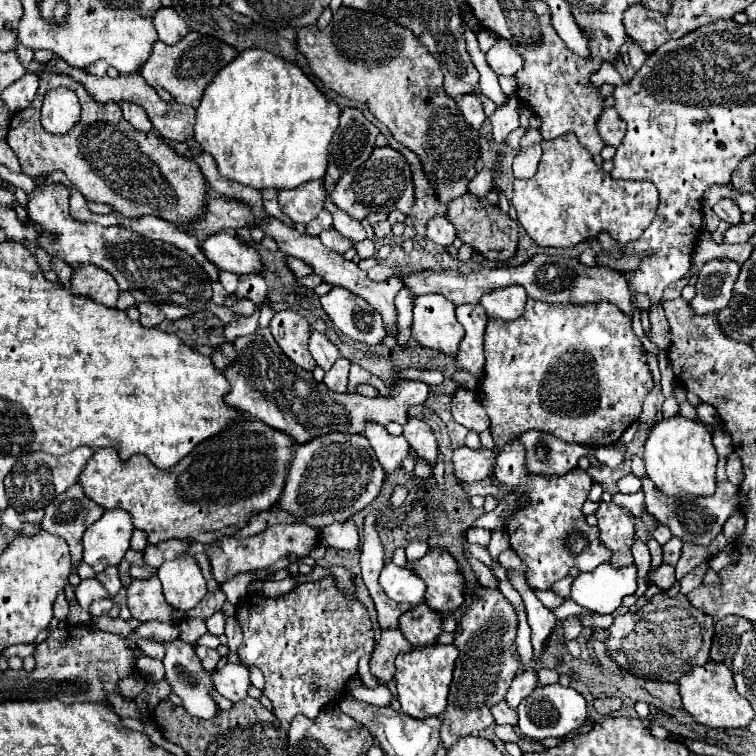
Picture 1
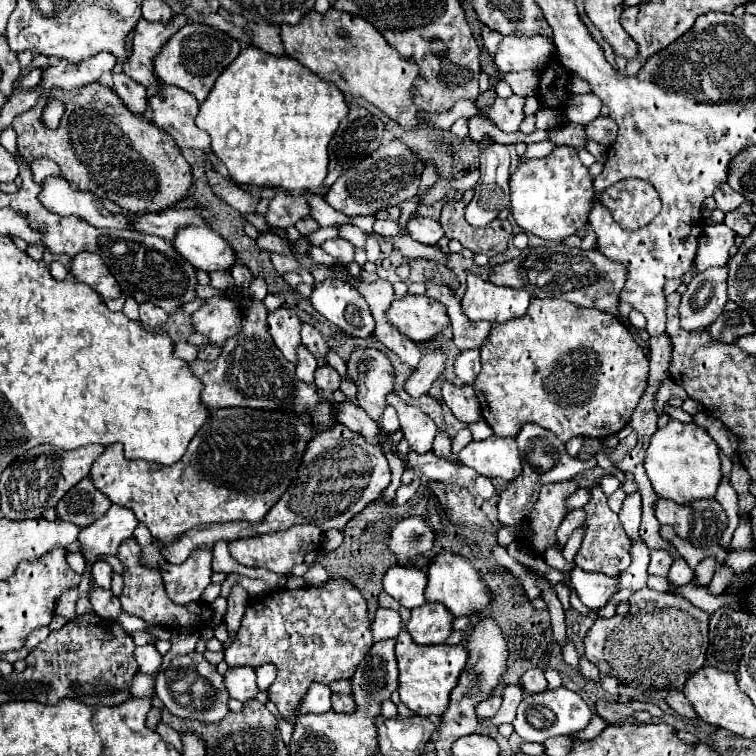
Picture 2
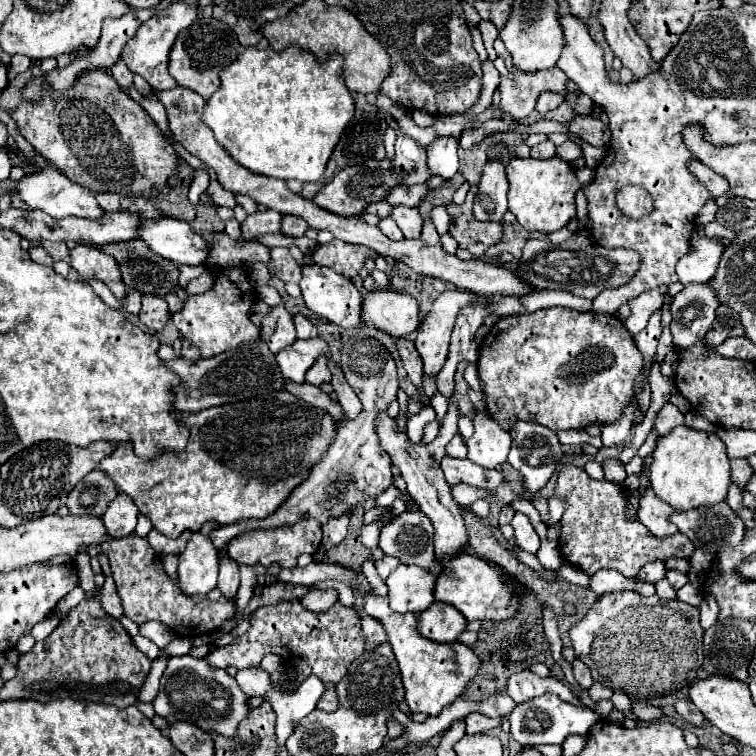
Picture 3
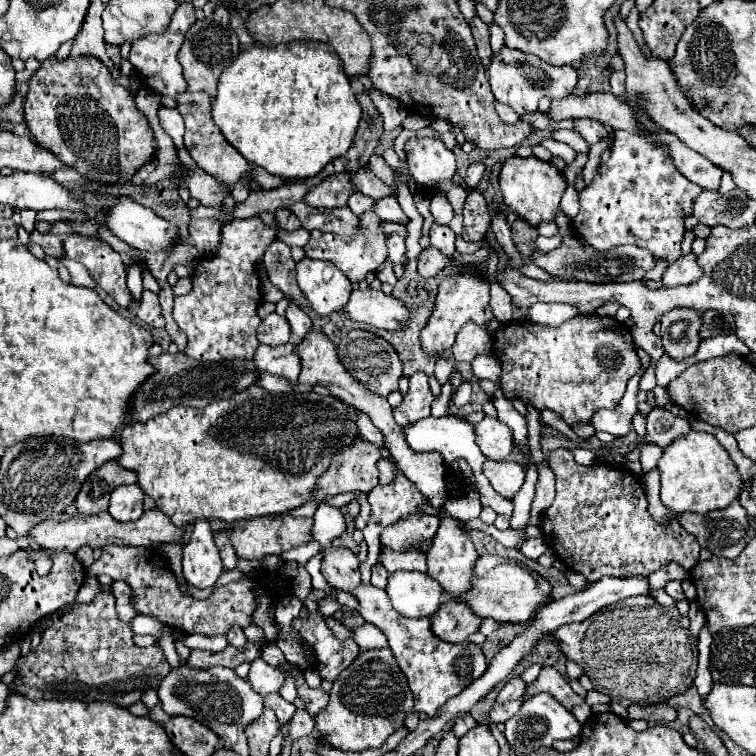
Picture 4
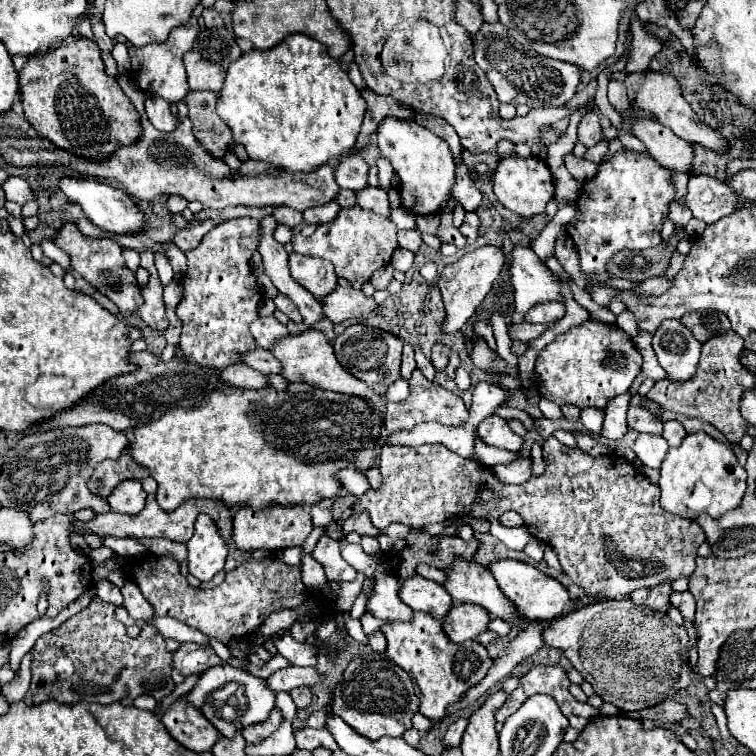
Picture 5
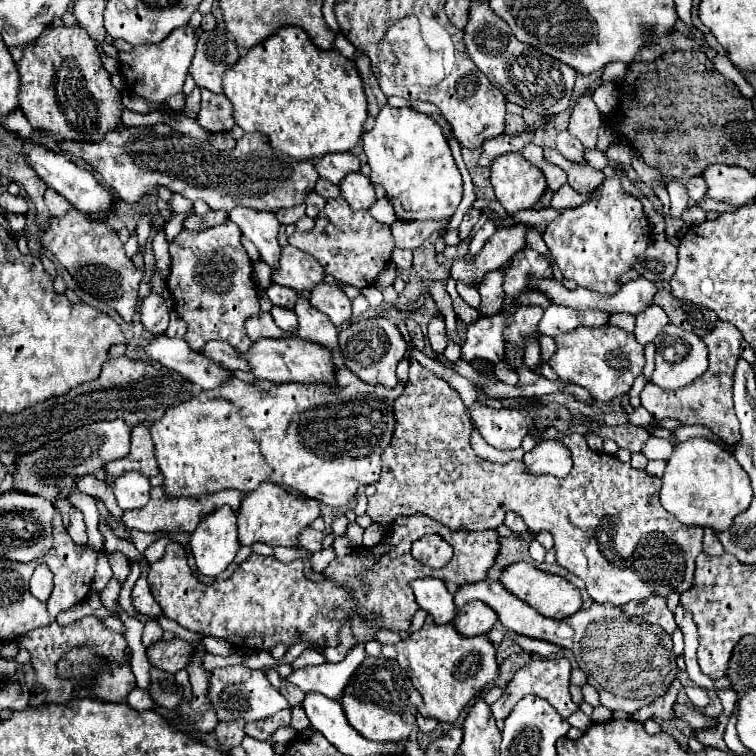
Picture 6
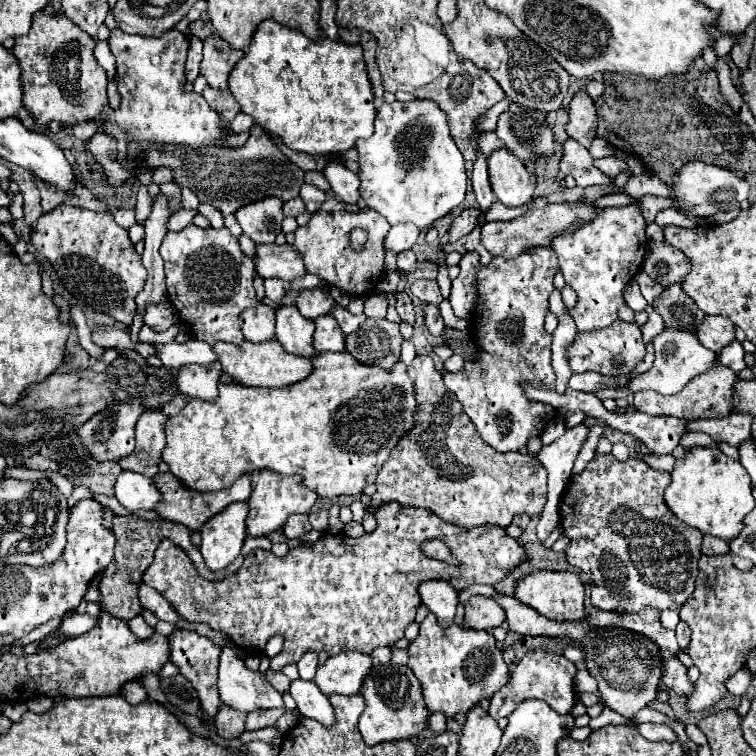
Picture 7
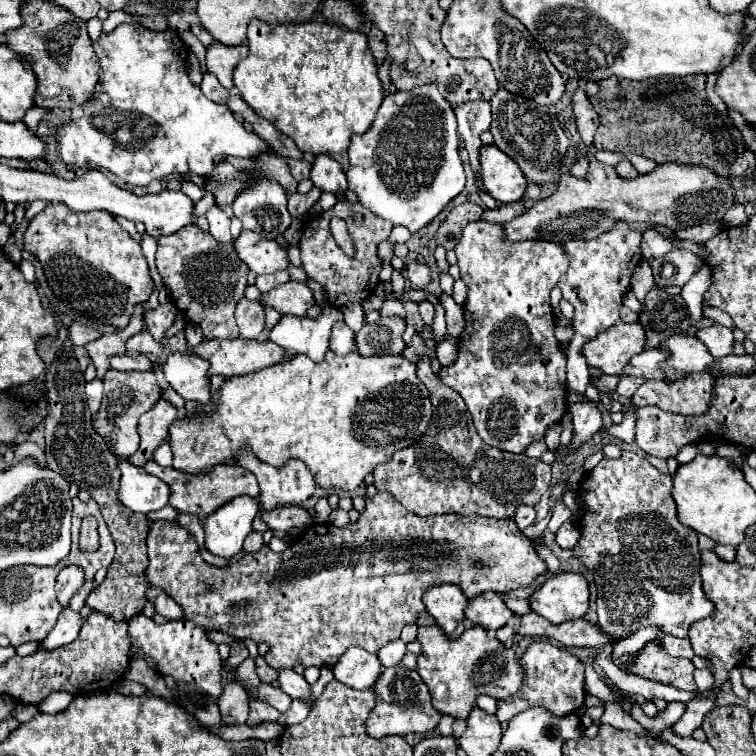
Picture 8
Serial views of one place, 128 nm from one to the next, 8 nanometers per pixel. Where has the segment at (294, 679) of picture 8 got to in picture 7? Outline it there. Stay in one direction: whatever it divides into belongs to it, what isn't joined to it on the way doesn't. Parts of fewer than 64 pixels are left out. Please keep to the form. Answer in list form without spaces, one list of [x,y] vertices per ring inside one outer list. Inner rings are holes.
[[[298,678],[290,684],[290,694],[296,700],[296,706],[302,716],[314,718],[326,726],[334,722],[334,710],[330,708],[328,698],[320,692],[320,688],[314,682]]]

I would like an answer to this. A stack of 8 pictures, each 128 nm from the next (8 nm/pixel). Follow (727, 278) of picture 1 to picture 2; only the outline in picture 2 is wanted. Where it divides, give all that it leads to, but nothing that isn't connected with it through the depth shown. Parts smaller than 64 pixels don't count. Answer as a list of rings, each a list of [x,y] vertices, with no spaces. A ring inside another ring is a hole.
[[[722,266],[692,278],[680,300],[680,328],[686,332],[706,330],[722,314],[728,300],[726,276],[726,266]]]

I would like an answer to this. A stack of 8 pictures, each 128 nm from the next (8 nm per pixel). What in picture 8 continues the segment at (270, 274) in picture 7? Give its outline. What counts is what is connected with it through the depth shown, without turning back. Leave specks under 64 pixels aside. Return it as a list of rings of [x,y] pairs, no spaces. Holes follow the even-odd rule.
[[[242,230],[234,240],[234,250],[238,258],[254,272],[254,274],[270,274],[276,270],[288,268],[288,252],[274,240],[266,240],[256,232]]]

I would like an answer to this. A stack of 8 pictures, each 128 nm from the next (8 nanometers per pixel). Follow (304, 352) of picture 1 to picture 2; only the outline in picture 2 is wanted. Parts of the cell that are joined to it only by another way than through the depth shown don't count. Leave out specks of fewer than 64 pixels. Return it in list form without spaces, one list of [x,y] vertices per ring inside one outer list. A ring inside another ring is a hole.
[[[278,308],[268,314],[268,334],[272,336],[278,350],[286,356],[286,360],[296,360],[296,348],[300,342],[300,320],[290,308]]]

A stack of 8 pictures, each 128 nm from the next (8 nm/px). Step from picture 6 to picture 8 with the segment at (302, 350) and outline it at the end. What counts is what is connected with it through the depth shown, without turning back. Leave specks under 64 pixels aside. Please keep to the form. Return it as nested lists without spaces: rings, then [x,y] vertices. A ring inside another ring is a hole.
[[[204,340],[192,352],[204,358],[210,368],[208,374],[222,374],[226,378],[258,372],[284,358],[284,348],[264,340]]]

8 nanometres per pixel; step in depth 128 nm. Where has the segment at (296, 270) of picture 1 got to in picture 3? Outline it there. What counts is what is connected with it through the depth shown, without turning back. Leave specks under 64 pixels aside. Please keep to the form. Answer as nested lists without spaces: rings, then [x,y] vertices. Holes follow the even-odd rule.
[[[214,232],[206,269],[221,270],[226,264],[242,264],[248,268],[252,262],[266,262],[270,258],[270,248],[260,242],[236,242],[226,232]]]

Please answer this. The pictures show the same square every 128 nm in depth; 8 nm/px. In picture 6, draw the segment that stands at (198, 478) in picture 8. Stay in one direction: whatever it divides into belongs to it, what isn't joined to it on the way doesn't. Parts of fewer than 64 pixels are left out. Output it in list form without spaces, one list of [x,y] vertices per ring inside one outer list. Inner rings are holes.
[[[156,486],[150,492],[150,504],[146,504],[144,508],[138,508],[138,510],[124,512],[122,520],[124,520],[124,524],[128,528],[136,528],[136,530],[142,530],[142,532],[160,532],[160,530],[170,532],[170,534],[176,534],[176,532],[194,532],[196,524],[204,516],[212,514],[214,510],[222,508],[224,504],[232,506],[234,510],[238,510],[240,502],[242,502],[242,496],[244,496],[242,492],[230,490],[230,492],[218,492],[214,496],[200,496],[198,500],[194,500],[194,498],[170,498],[170,496],[166,496],[164,486]]]

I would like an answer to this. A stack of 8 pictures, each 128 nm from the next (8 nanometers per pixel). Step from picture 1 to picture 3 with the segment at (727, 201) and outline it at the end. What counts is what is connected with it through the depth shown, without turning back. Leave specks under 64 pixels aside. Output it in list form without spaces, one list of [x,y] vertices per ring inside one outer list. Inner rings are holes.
[[[690,160],[690,164],[686,164],[690,168],[690,172],[708,188],[708,192],[712,194],[712,198],[718,198],[722,194],[728,192],[728,184],[724,176],[718,176],[712,168],[708,168],[706,164],[702,164],[700,160]]]

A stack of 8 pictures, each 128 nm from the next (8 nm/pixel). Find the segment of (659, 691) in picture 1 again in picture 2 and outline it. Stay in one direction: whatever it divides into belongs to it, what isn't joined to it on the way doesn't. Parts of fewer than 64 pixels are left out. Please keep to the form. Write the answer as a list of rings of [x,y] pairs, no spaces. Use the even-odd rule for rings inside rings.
[[[670,690],[668,696],[666,696],[666,702],[680,716],[684,716],[684,718],[696,718],[696,712],[694,712],[692,704],[688,702],[688,698],[684,696],[682,690]]]

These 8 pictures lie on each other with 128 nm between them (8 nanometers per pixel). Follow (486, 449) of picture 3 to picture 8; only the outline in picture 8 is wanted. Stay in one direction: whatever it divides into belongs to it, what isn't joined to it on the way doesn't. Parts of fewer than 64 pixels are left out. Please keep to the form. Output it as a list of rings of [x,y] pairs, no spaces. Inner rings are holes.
[[[470,222],[454,248],[460,266],[460,278],[468,286],[464,304],[466,328],[458,338],[458,358],[454,364],[438,372],[440,380],[454,388],[466,402],[480,438],[488,446],[506,452],[522,454],[532,442],[544,438],[546,430],[554,426],[568,408],[566,402],[566,356],[554,336],[554,314],[550,306],[550,290],[558,278],[568,270],[570,258],[560,244],[546,240],[508,242],[504,224],[498,222]]]

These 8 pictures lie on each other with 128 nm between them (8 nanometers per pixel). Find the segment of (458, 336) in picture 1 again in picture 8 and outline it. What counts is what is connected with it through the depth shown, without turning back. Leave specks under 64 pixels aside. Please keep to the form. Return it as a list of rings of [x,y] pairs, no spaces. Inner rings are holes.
[[[286,282],[270,292],[262,292],[260,296],[262,308],[274,308],[278,314],[294,314],[294,316],[306,316],[308,308],[314,306],[312,290],[302,282]]]

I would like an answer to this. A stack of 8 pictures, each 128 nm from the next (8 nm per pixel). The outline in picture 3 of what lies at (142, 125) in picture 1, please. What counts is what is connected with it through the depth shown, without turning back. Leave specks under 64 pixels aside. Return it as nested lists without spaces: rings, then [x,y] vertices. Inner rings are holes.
[[[118,60],[118,62],[110,68],[110,74],[112,74],[112,78],[114,78],[124,90],[132,86],[132,72],[130,72],[128,66],[124,64],[124,60]]]

